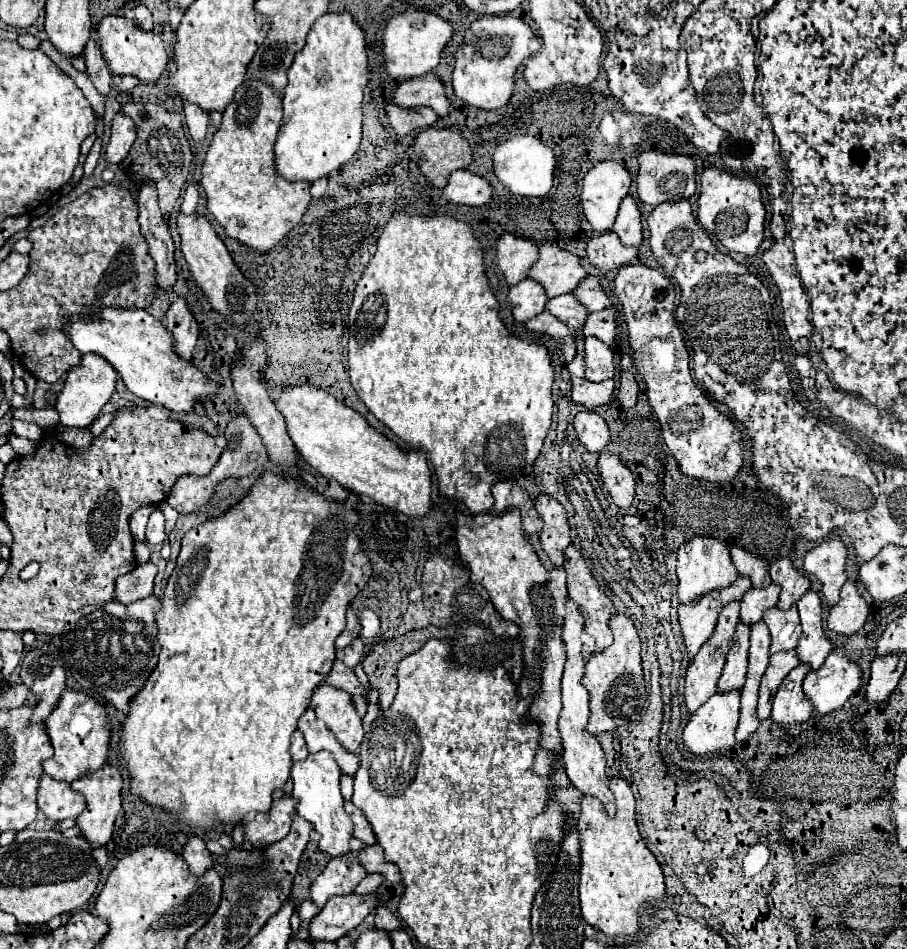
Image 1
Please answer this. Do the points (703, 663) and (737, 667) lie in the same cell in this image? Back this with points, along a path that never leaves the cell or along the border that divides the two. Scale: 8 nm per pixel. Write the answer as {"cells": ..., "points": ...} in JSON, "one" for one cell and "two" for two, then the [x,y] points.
{"cells":"two","points":[[717,692],[718,682],[726,663],[726,656],[731,648],[737,625],[740,622]]}

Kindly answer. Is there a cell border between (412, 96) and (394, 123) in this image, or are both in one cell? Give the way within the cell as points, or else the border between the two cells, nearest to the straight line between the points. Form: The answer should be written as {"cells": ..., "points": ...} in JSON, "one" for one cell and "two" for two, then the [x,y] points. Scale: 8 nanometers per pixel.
{"cells":"two","points":[[388,102],[394,103],[399,107],[404,107],[405,109],[430,107],[431,109],[433,109],[433,111],[436,111],[436,114],[440,118]]}

